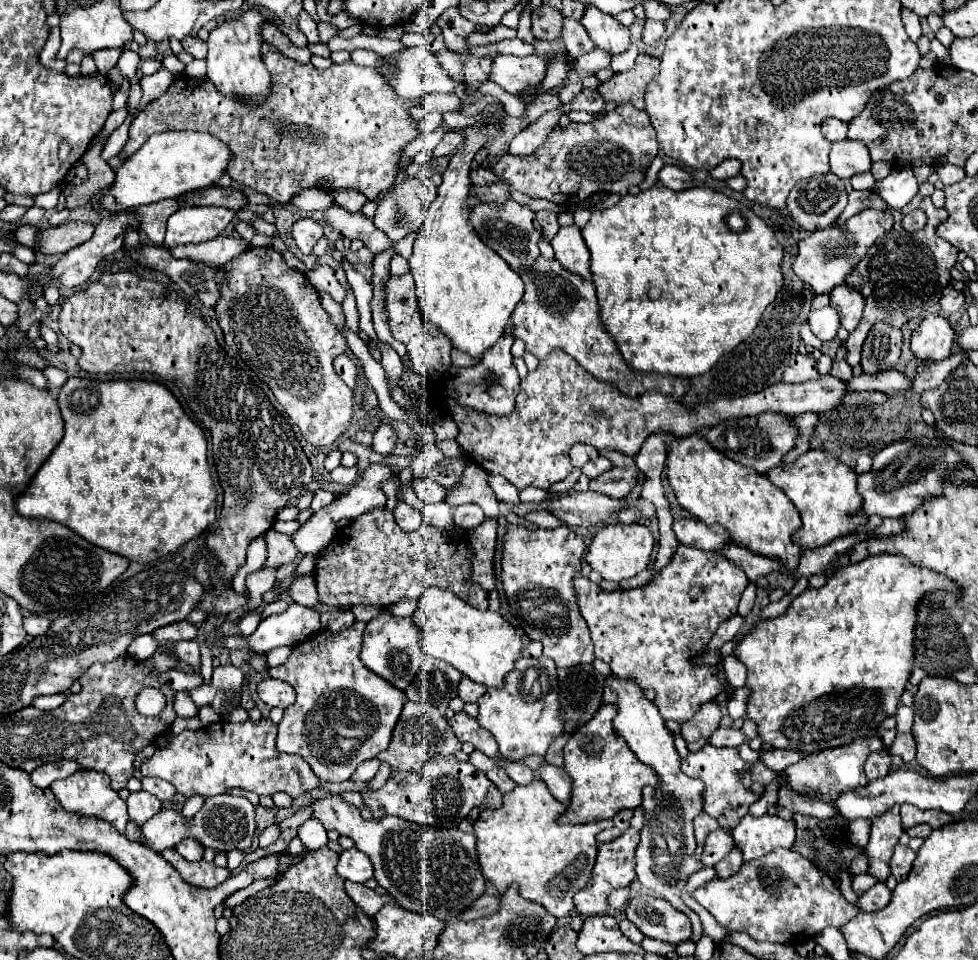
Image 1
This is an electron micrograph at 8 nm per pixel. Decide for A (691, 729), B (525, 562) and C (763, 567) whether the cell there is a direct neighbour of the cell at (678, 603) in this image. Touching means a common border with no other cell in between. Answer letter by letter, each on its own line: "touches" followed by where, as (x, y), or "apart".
A: touches (697, 710)
B: touches (582, 616)
C: touches (736, 564)

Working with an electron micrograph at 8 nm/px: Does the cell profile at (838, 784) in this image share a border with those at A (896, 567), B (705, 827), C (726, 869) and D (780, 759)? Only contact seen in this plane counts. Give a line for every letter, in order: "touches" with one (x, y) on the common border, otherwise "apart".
A: touches (838, 746)
B: apart
C: apart
D: touches (793, 764)

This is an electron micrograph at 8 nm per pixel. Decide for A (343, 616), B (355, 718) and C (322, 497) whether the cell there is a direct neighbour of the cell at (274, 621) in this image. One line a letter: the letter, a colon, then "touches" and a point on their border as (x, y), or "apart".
A: touches (320, 621)
B: touches (306, 639)
C: apart

